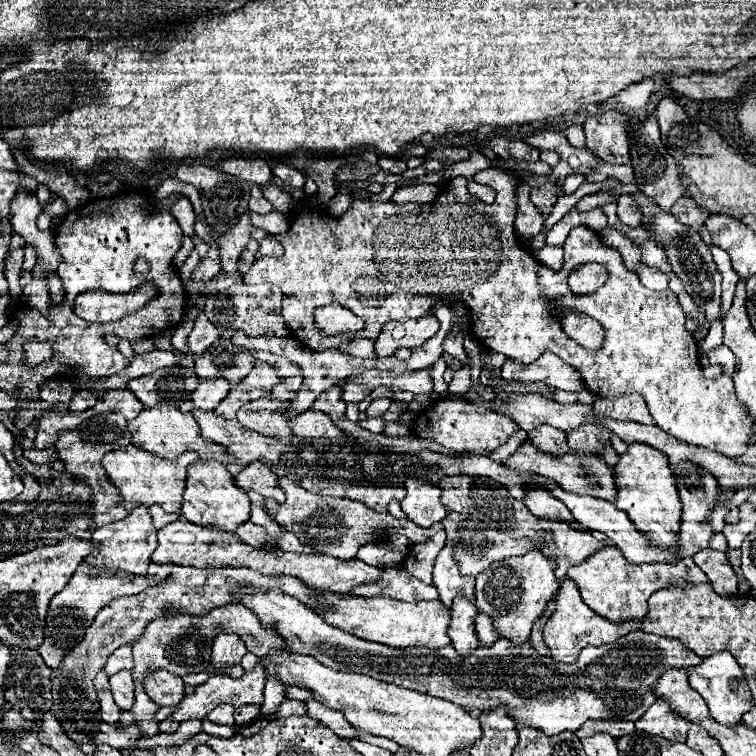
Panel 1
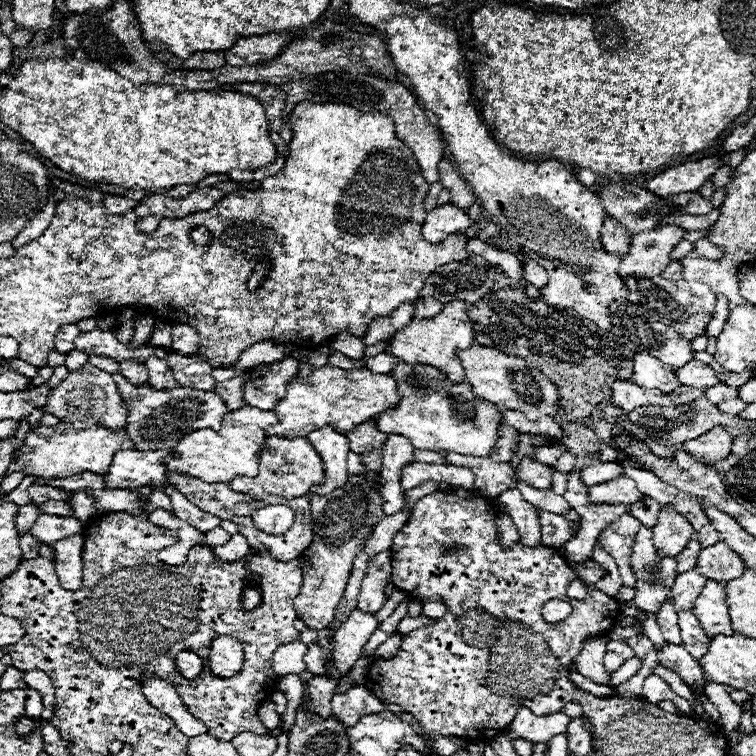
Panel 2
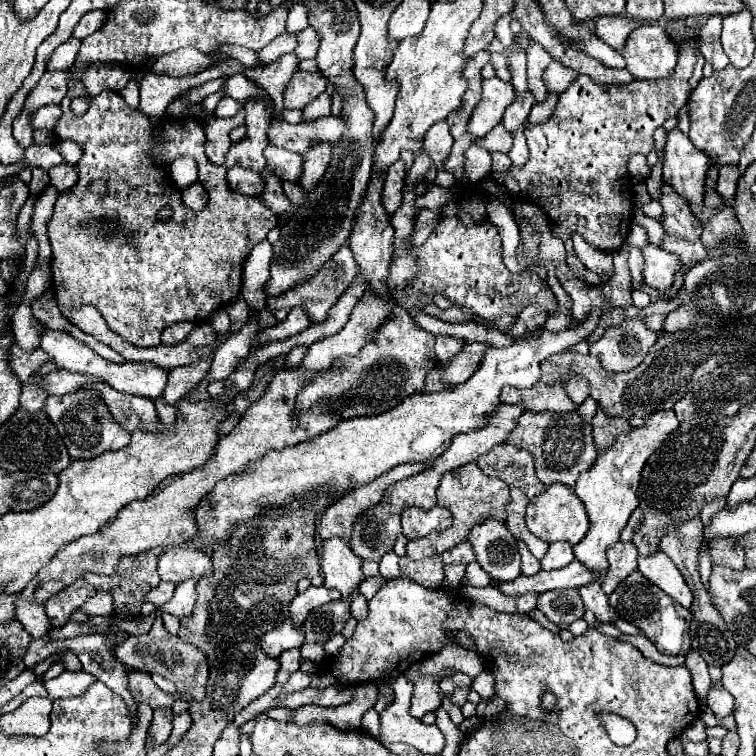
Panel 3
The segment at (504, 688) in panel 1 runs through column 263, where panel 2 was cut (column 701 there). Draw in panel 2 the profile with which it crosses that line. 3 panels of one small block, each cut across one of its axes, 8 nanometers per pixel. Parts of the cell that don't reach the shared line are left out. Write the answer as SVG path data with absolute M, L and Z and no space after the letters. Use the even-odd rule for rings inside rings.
M708 580L700 596L696 598L694 612L700 624L704 624L704 630L708 636L718 636L718 634L732 634L734 630L730 628L730 614L726 606L726 588L728 582L716 582Z

